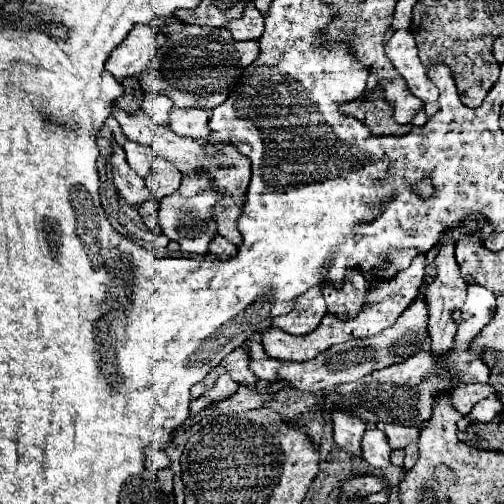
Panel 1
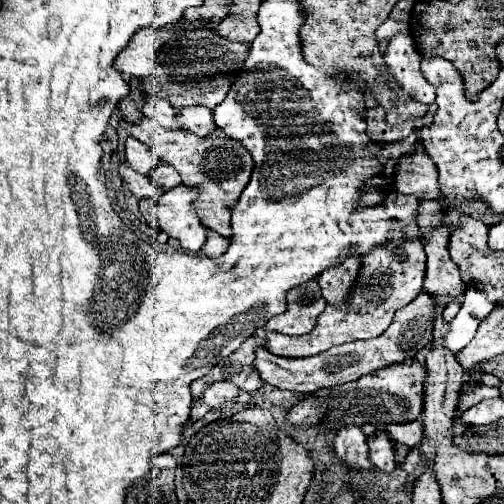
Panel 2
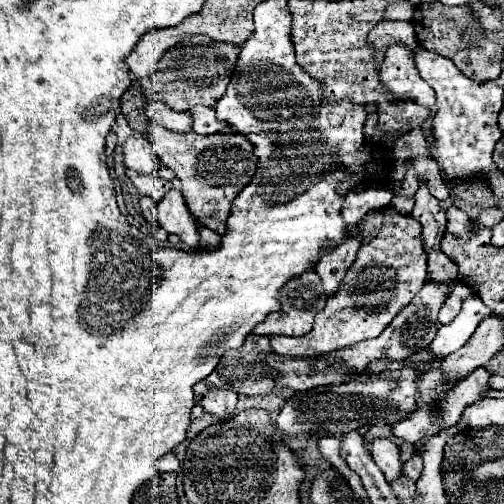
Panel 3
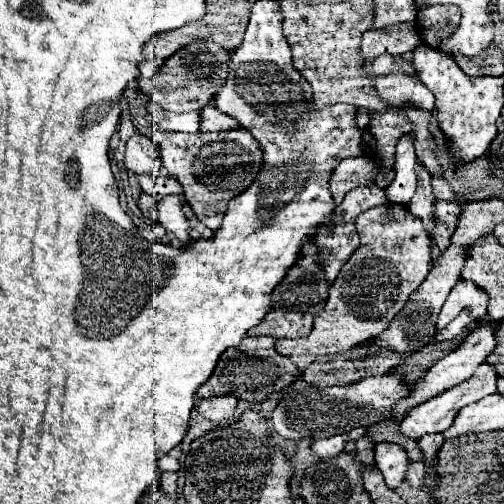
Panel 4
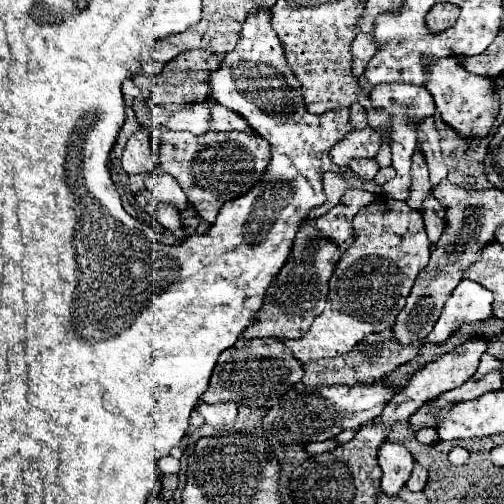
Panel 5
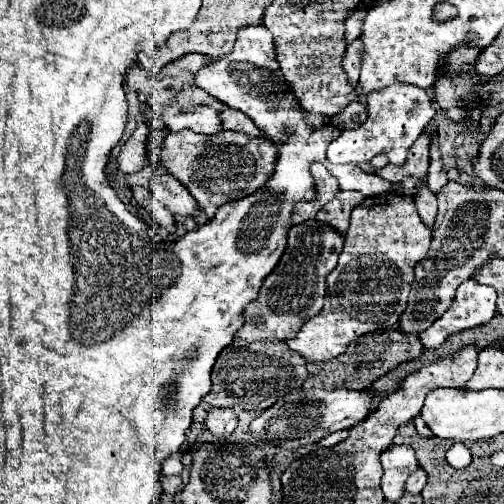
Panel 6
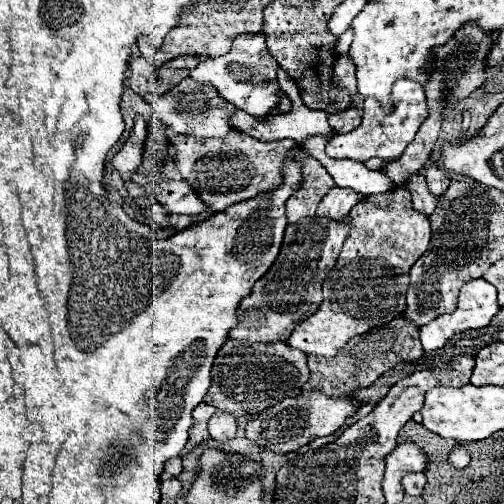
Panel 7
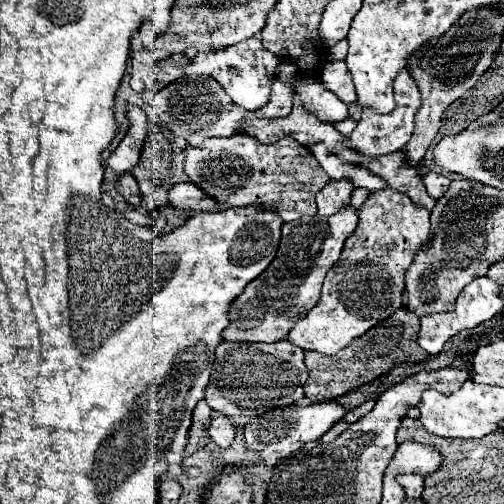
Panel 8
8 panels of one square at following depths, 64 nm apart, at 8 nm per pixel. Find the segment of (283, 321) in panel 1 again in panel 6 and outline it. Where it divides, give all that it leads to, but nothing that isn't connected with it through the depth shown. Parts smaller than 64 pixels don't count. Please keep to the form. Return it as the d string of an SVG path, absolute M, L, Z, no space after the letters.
M318 220L294 224L288 232L288 244L278 266L272 270L270 276L264 278L256 302L250 302L248 308L244 308L244 326L236 332L236 336L246 342L264 338L288 340L296 336L300 326L322 310L326 294L326 276L334 270L338 262L342 242L344 236L336 236L332 228L320 226Z

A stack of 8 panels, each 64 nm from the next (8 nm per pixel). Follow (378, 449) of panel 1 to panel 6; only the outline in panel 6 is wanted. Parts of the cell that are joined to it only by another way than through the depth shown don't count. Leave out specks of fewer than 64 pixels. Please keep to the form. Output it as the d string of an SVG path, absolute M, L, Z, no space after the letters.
M390 446L382 456L382 466L384 466L384 476L382 476L382 492L386 500L398 502L404 496L404 482L408 474L418 470L418 460L416 452L408 446Z

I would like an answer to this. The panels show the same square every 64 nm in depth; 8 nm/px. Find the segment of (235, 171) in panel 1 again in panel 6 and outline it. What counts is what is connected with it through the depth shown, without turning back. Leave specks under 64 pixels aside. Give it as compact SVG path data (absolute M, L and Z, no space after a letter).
M182 130L166 136L160 160L170 174L190 190L206 216L212 218L222 204L250 196L272 178L278 146L280 144L266 138L252 138L232 130L224 130L216 136L200 136L190 130Z

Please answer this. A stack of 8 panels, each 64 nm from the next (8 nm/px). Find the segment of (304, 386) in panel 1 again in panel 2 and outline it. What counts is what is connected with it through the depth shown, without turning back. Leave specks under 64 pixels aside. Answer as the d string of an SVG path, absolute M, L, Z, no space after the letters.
M420 292L408 306L396 312L394 322L372 340L358 340L344 346L334 346L322 354L316 354L312 358L282 358L272 352L268 352L264 346L256 348L256 360L254 366L260 374L260 378L274 388L280 390L292 390L310 394L320 388L332 388L338 384L346 384L352 380L358 380L364 374L370 374L374 370L386 368L390 364L400 364L406 360L412 360L418 350L428 346L432 342L432 328L436 318L436 300L428 296L428 292Z

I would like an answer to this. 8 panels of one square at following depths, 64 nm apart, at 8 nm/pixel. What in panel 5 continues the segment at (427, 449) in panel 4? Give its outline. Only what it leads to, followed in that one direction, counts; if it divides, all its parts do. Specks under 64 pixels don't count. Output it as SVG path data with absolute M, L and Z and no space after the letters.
M420 428L420 430L416 430L416 438L418 438L422 444L434 444L434 442L440 440L434 428Z

